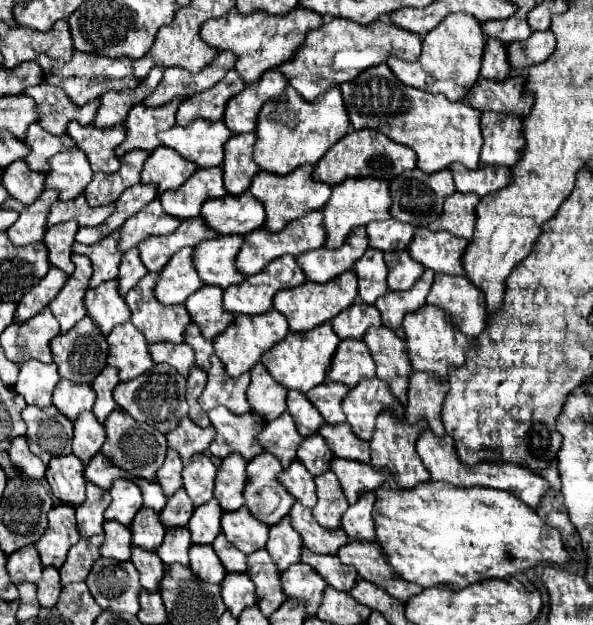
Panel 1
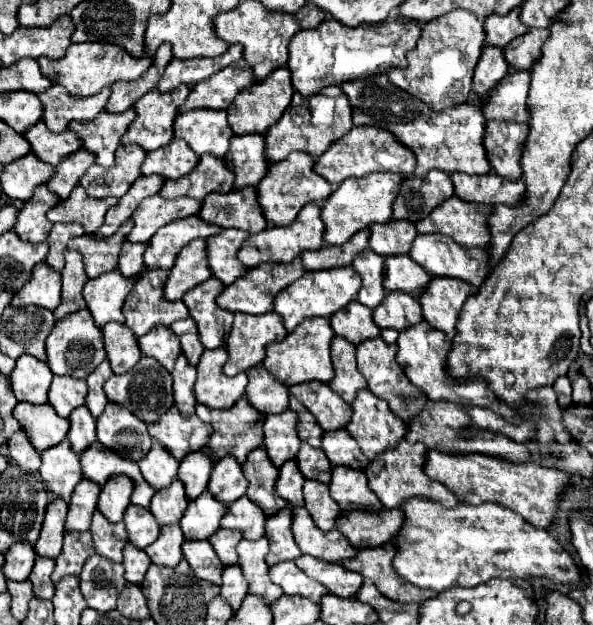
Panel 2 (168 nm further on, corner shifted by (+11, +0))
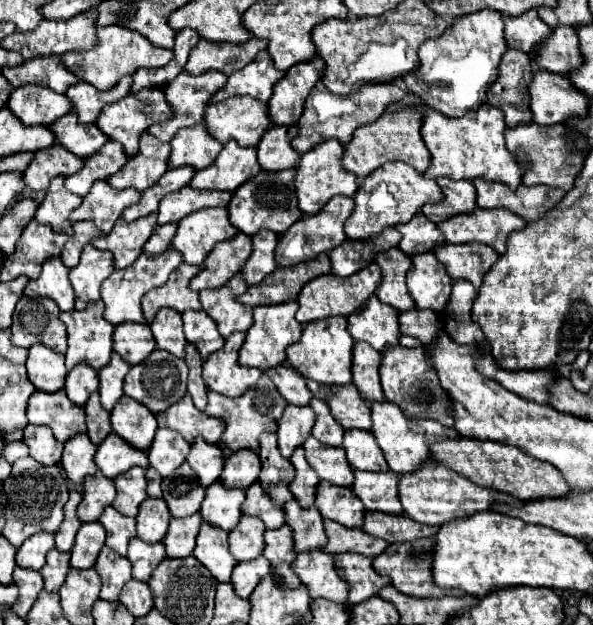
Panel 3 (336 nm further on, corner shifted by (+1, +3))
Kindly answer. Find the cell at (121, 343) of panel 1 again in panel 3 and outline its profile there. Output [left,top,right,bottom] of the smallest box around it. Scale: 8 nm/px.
[114,323,156,365]

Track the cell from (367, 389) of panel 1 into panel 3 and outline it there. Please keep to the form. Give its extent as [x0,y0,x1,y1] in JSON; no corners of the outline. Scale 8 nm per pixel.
[372,401,458,473]

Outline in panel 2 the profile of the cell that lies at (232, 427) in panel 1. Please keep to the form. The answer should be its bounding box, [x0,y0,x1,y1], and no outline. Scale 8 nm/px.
[196,396,264,464]

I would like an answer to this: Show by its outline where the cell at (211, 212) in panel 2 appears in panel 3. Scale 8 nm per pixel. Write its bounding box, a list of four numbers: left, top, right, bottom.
[226,169,300,235]

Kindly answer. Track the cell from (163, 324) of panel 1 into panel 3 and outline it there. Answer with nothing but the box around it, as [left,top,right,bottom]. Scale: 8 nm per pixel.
[142,263,202,323]

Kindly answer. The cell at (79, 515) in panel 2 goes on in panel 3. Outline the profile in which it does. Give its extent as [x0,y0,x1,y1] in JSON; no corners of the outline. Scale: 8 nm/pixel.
[78,471,116,523]

